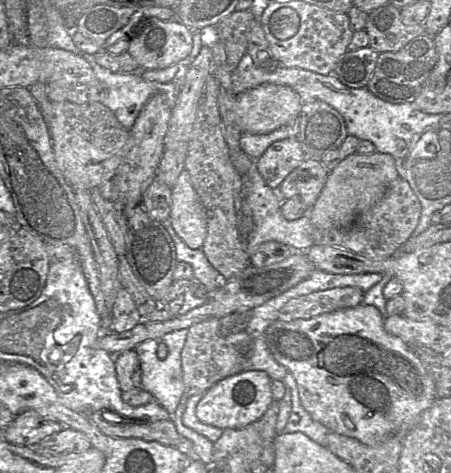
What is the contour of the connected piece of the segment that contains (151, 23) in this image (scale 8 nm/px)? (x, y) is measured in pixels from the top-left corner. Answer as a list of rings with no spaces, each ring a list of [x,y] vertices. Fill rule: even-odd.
[[[147,18],[147,20],[135,23],[133,29],[136,29],[136,32],[133,33],[133,37],[129,37],[126,52],[131,55],[141,70],[165,69],[179,63],[191,52],[192,34],[190,29],[174,18],[168,21]]]

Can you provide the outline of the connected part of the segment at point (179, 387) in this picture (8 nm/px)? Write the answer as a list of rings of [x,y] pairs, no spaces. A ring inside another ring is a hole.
[[[187,328],[173,330],[157,338],[146,339],[134,348],[137,353],[141,368],[142,388],[149,392],[169,414],[173,414],[184,394],[182,381],[181,350],[188,333]],[[160,344],[167,348],[167,355],[164,359],[158,358],[157,350]]]

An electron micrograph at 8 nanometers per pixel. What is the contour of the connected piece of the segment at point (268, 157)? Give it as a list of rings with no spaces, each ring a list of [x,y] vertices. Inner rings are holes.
[[[286,138],[272,143],[255,160],[258,172],[265,183],[277,190],[285,177],[306,159],[298,138]]]

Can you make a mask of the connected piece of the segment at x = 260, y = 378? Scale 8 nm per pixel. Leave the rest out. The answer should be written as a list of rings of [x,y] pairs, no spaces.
[[[246,370],[223,378],[203,393],[195,408],[196,417],[222,430],[239,429],[256,422],[271,404],[271,379],[261,370]]]

